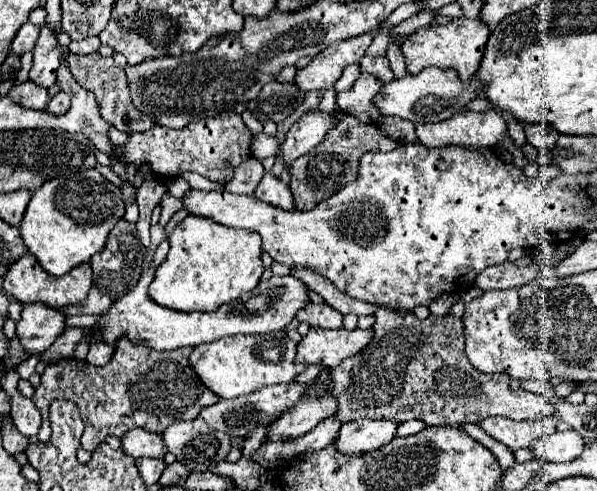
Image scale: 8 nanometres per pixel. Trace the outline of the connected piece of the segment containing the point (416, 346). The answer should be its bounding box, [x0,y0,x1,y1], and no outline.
[329,308,555,426]

